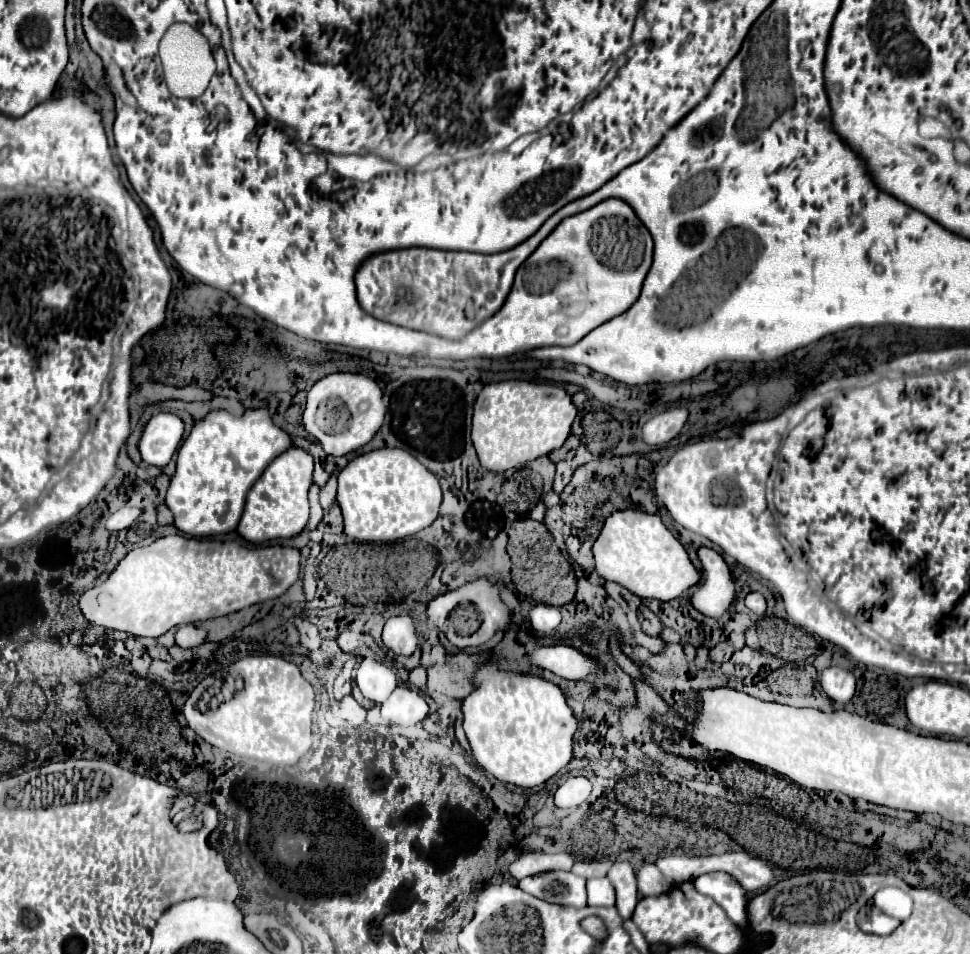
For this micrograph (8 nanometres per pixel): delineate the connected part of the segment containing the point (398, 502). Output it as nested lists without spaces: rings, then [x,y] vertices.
[[[376,449],[350,461],[338,475],[338,505],[344,515],[344,533],[360,543],[396,541],[416,535],[438,517],[442,491],[438,479],[404,449]]]

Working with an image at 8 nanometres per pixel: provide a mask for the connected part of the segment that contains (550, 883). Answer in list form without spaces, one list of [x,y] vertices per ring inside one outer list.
[[[552,871],[526,877],[518,887],[548,903],[586,907],[586,879],[572,871]]]

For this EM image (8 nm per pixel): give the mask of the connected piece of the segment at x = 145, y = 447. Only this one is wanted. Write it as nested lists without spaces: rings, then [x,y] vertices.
[[[158,413],[140,435],[138,449],[148,465],[164,467],[176,453],[184,435],[184,423],[174,413]]]

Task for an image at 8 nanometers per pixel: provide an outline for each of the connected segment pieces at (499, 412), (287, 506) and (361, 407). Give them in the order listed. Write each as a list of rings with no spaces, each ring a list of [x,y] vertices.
[[[530,381],[490,383],[474,403],[472,443],[478,461],[484,469],[494,473],[524,467],[528,461],[560,449],[570,437],[570,427],[576,415],[578,411],[562,387]]]
[[[290,447],[280,453],[254,483],[246,497],[246,509],[238,523],[238,533],[250,543],[262,543],[270,539],[284,539],[300,533],[310,517],[308,489],[312,485],[314,459],[300,447]]]
[[[332,373],[316,381],[308,391],[304,409],[304,427],[312,433],[328,455],[346,455],[364,447],[382,427],[386,407],[382,405],[382,391],[370,377],[360,373]]]

